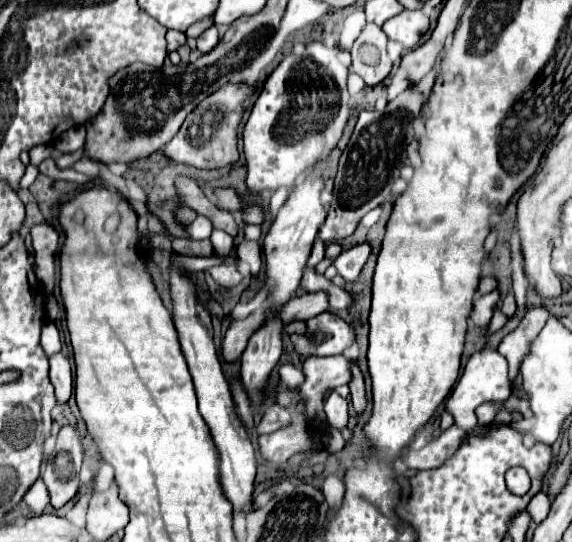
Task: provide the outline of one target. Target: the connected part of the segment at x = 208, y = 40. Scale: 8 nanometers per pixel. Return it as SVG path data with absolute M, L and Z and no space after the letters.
M212 25L198 37L198 51L200 53L208 53L208 51L212 51L216 47L216 43L218 43L218 31Z

